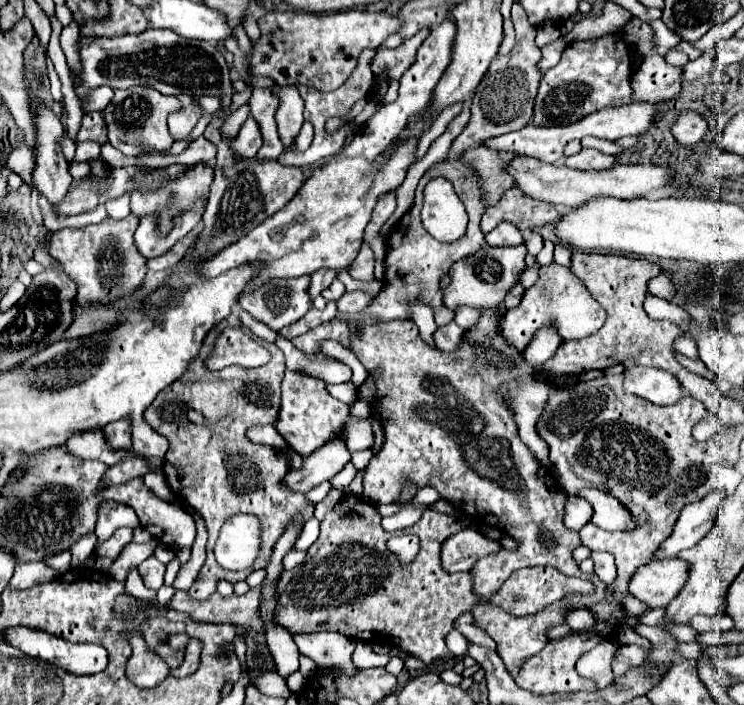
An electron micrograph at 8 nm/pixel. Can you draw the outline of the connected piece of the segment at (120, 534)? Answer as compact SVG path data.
M121 527L121 529L117 529L105 543L99 543L97 547L95 547L95 555L97 557L111 557L111 559L115 559L117 555L119 555L119 551L127 545L127 543L131 543L131 537L133 537L133 529L127 529L127 527Z

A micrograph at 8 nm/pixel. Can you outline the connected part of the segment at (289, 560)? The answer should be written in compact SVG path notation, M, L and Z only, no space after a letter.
M291 549L291 551L283 557L283 567L285 567L285 569L299 567L301 563L305 563L305 559L307 559L307 551L297 551L297 549Z

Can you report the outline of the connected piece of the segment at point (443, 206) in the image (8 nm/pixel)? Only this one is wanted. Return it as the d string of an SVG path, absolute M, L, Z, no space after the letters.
M433 179L429 181L429 185L425 187L425 203L421 209L421 219L423 219L423 227L439 241L455 241L461 239L465 235L465 207L461 205L459 197L453 191L453 185L447 179Z

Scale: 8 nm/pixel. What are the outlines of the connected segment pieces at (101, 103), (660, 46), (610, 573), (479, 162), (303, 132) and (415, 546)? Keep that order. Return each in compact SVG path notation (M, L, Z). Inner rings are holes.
M99 87L95 91L89 93L87 101L83 101L83 111L89 113L89 111L103 111L113 99L113 89L111 87Z
M661 19L649 21L649 25L653 27L653 37L655 37L653 47L657 47L657 51L661 51L661 57L665 57L665 53L667 53L671 47L675 47L681 39L679 39L673 31L669 31Z
M593 553L595 575L601 577L606 585L610 585L611 581L615 579L615 561L613 561L613 555L609 553Z
M477 147L467 153L465 159L469 159L469 163L481 173L485 191L489 193L487 207L495 205L499 201L499 197L511 185L515 185L513 175L509 175L509 171L505 171L505 163L511 163L513 157L519 157L519 155L505 155L505 151L489 151L489 147Z
M304 121L302 128L295 138L292 150L305 151L311 144L314 137L314 129L309 121Z
M412 534L392 537L386 545L391 553L396 553L399 563L405 565L413 561L420 549L419 538Z

